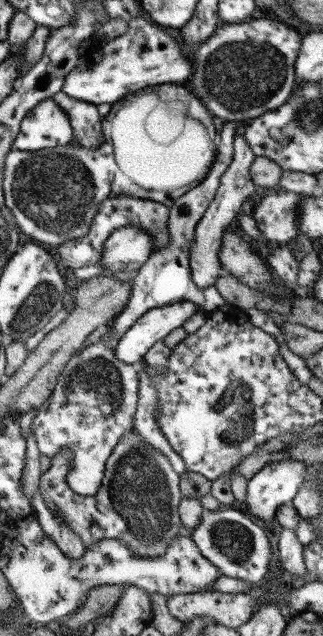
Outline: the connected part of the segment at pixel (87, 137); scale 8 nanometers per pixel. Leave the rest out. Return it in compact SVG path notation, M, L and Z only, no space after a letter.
M61 91L50 97L65 112L72 130L73 142L85 149L95 148L101 143L101 117L96 105L75 100Z

